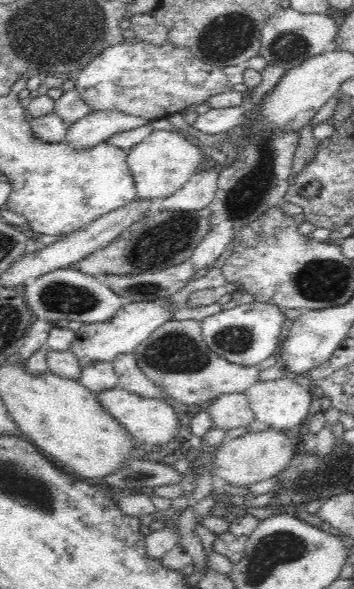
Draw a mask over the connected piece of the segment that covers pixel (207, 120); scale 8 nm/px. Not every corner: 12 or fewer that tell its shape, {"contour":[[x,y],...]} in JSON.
{"contour":[[211,109],[199,114],[192,127],[204,135],[235,129],[241,109]]}

